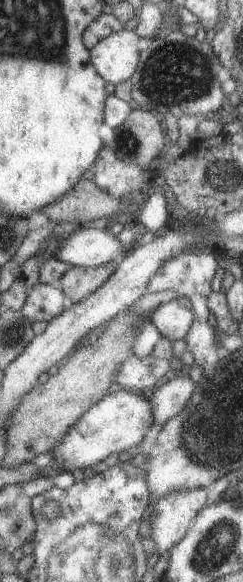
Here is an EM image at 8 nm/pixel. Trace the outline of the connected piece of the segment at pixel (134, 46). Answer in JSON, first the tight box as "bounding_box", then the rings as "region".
{"bounding_box":[92,26,152,85],"region":[[[130,26],[111,34],[92,48],[93,63],[109,83],[122,85],[139,72],[143,54],[152,43]]]}

